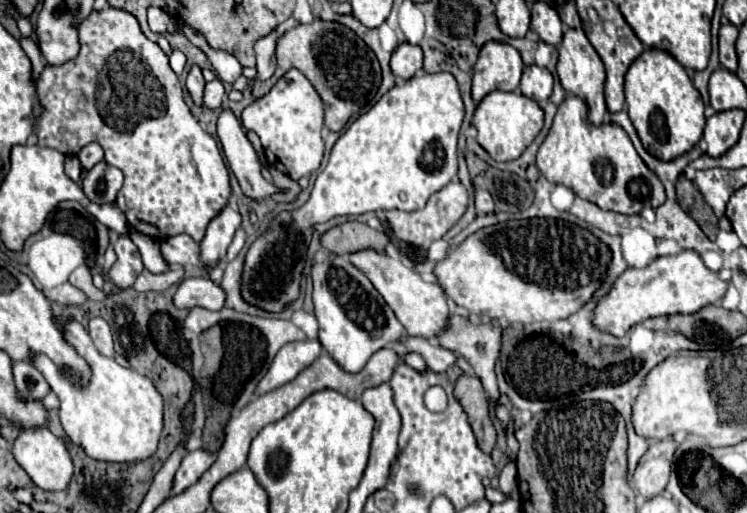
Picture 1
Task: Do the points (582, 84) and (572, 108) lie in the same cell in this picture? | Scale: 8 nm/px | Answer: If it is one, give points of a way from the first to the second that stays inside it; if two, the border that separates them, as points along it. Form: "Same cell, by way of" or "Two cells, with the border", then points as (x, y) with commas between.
Two cells, with the border (567, 95), (579, 96), (582, 100), (584, 100), (584, 102), (587, 104), (587, 115), (589, 121), (592, 122), (592, 124), (600, 125), (603, 122)

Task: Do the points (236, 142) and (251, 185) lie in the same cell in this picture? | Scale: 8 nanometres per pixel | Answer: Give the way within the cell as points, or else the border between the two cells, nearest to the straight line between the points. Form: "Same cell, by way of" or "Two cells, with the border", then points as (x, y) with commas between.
Same cell, by way of (246, 162)

